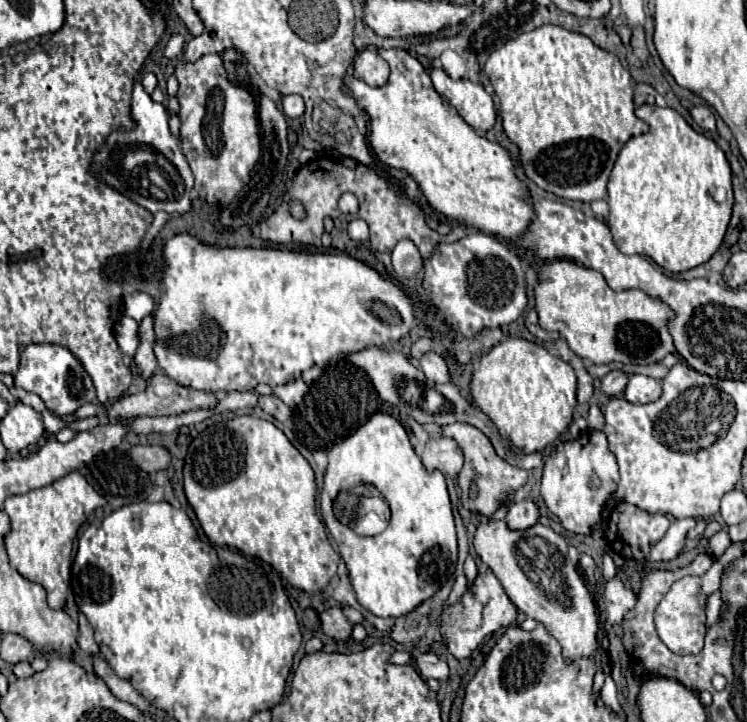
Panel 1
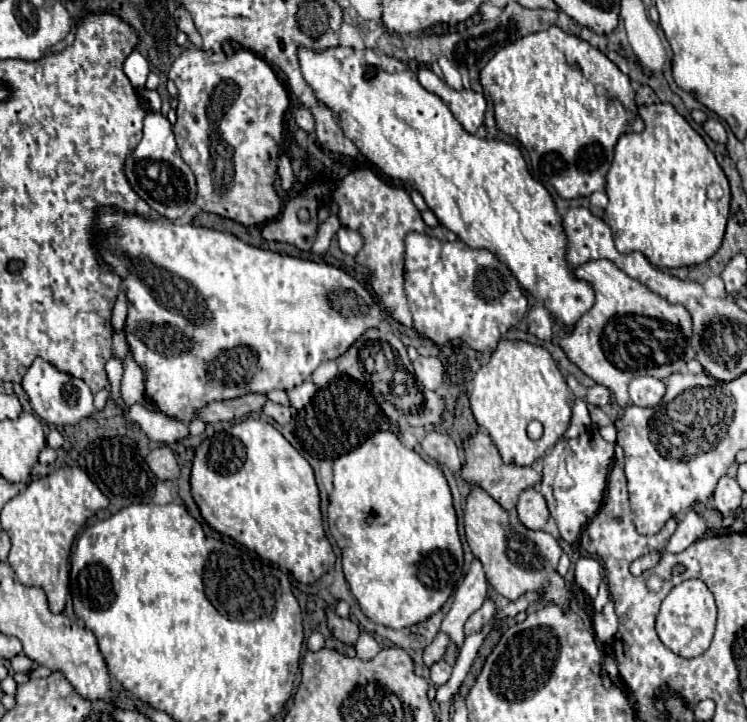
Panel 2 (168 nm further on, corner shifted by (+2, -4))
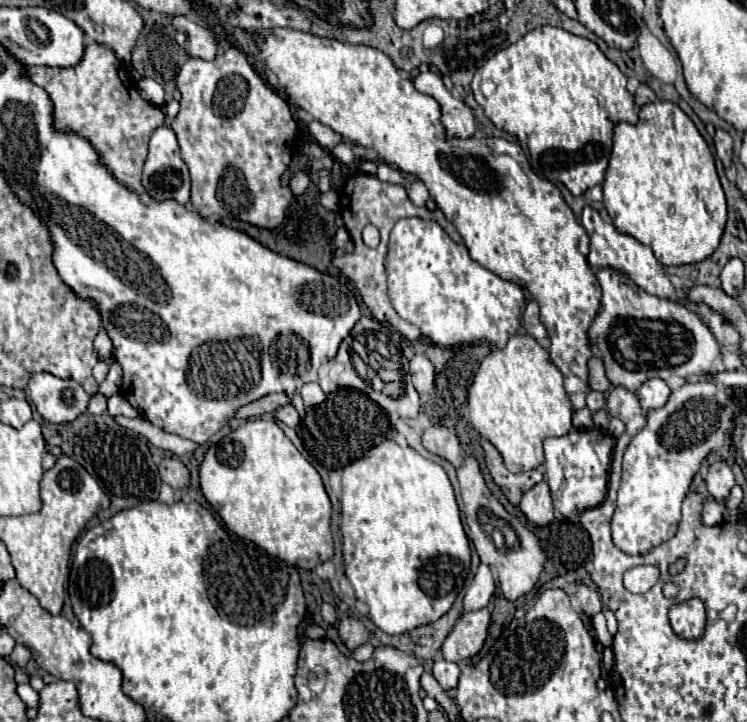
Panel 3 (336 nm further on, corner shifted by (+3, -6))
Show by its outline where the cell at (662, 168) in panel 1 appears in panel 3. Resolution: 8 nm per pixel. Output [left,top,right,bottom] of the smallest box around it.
[603,100,727,266]

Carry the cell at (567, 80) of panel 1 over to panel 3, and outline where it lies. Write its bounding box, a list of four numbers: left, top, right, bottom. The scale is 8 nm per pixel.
[471,26,639,196]

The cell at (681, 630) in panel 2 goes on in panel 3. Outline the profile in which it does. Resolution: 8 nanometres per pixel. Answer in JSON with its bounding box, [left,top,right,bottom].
[669,598,707,640]

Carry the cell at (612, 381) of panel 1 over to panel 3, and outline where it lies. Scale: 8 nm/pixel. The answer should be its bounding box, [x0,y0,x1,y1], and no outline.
[587,392,605,412]

